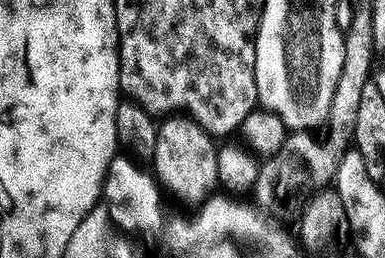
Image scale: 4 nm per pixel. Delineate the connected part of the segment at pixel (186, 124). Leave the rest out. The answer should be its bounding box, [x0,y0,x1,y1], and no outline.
[153,116,219,206]

